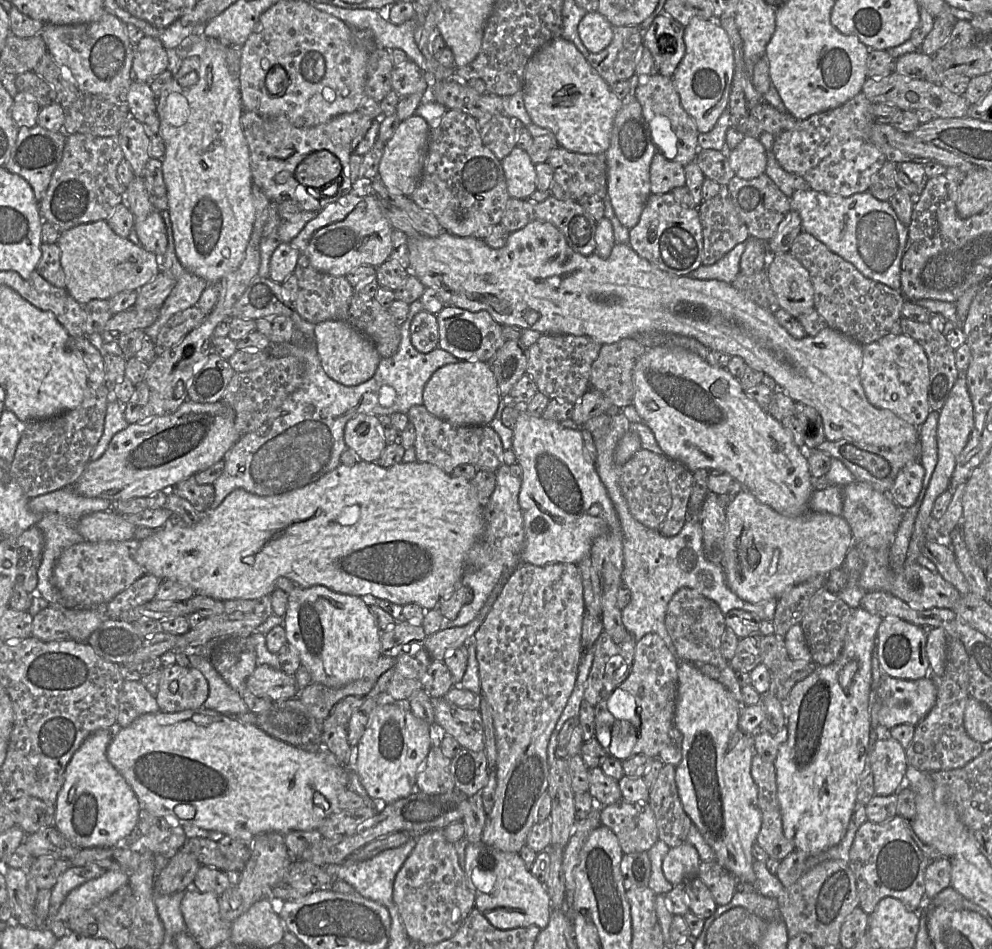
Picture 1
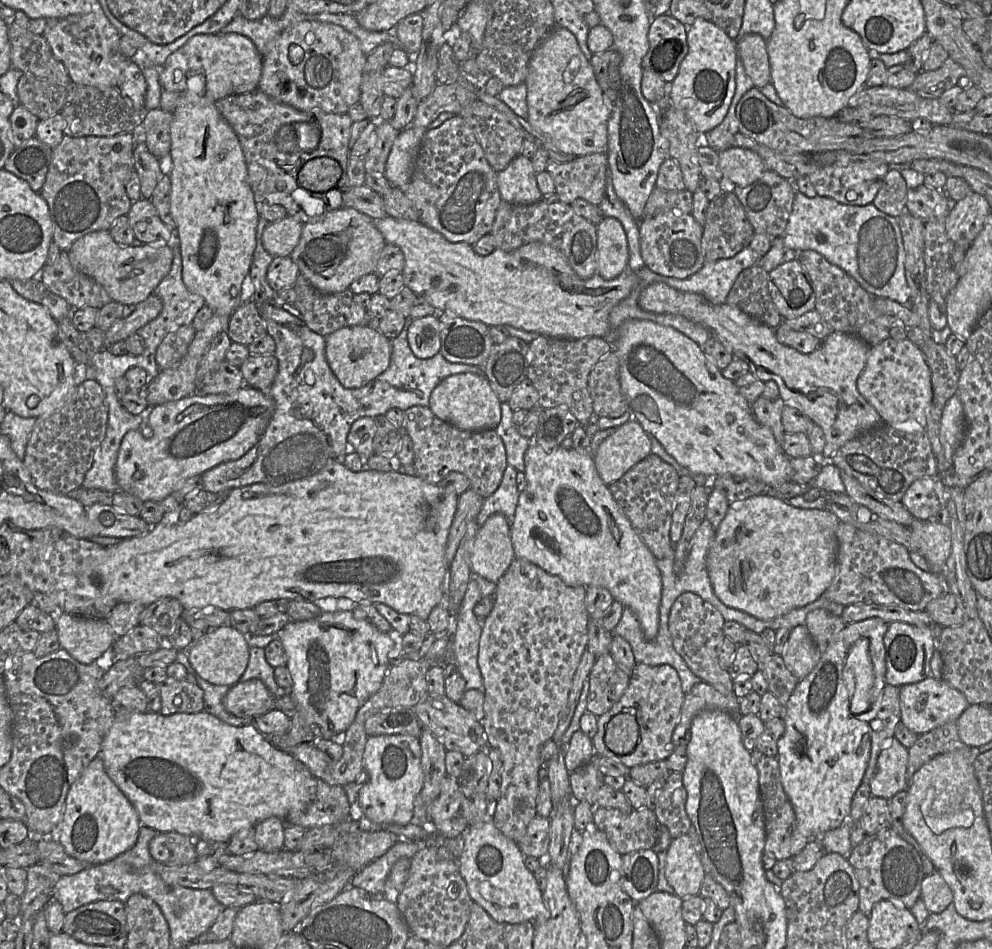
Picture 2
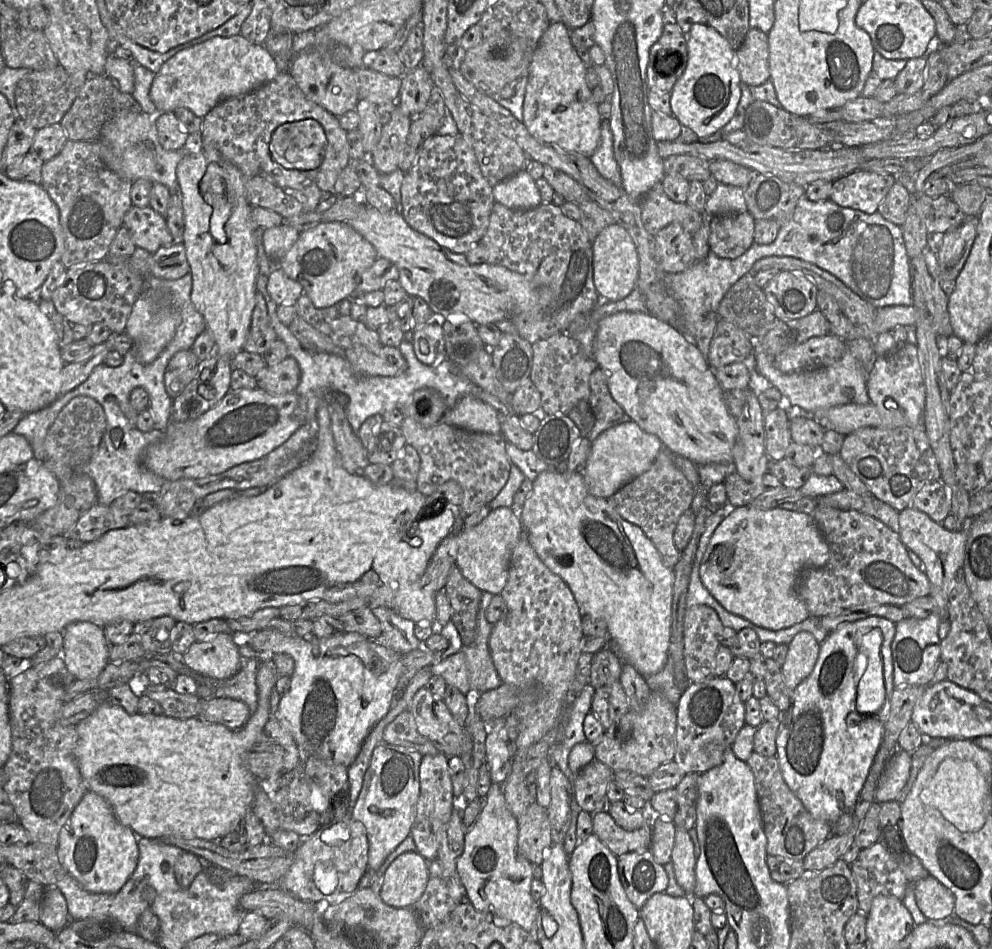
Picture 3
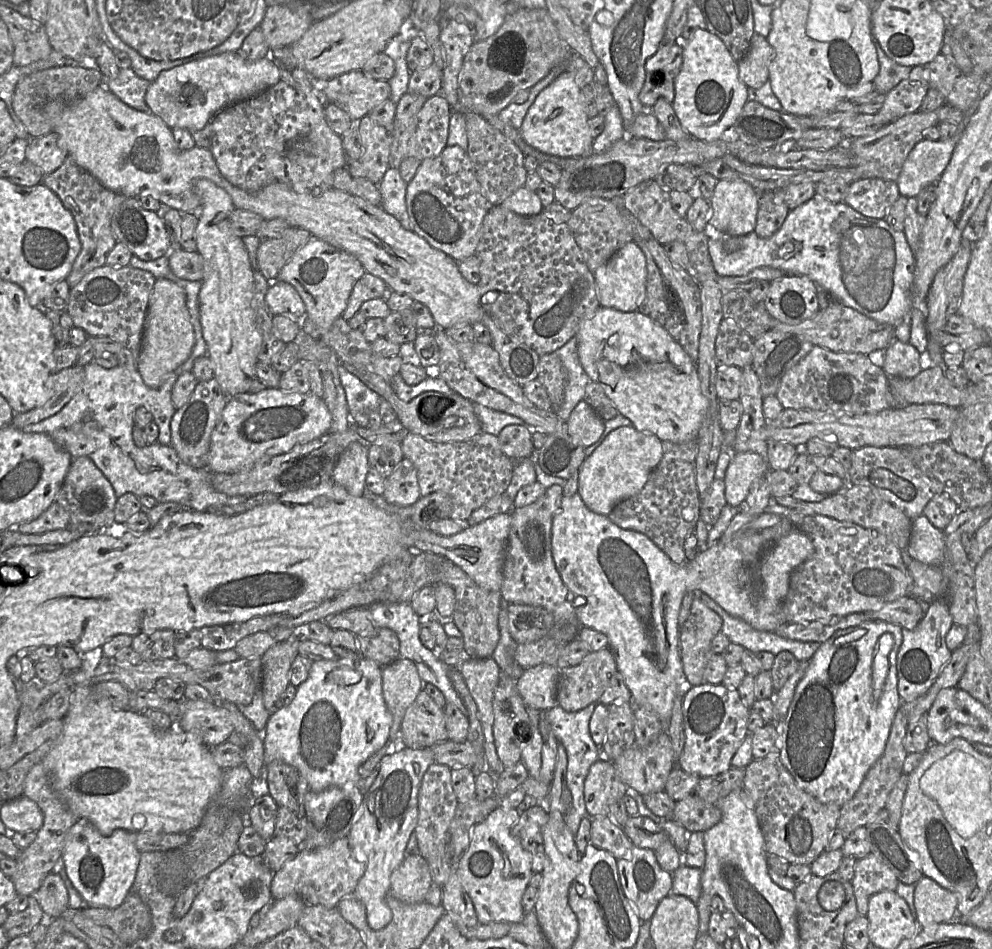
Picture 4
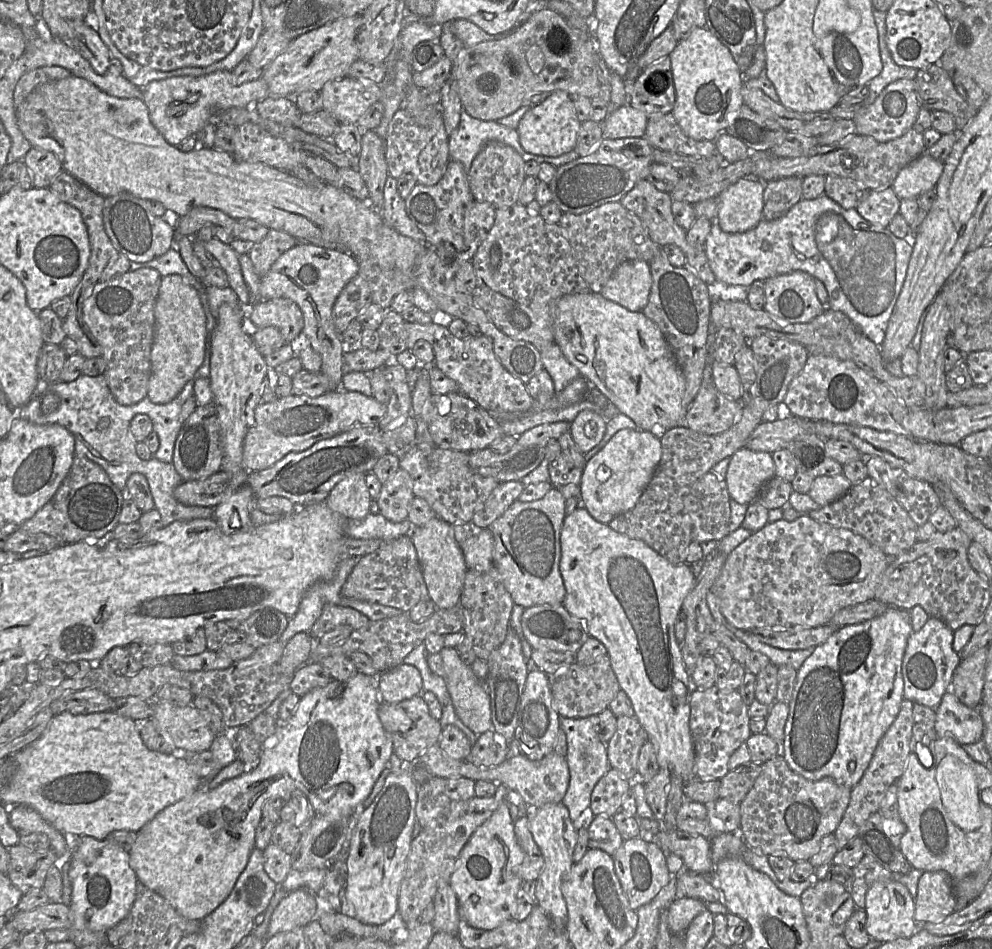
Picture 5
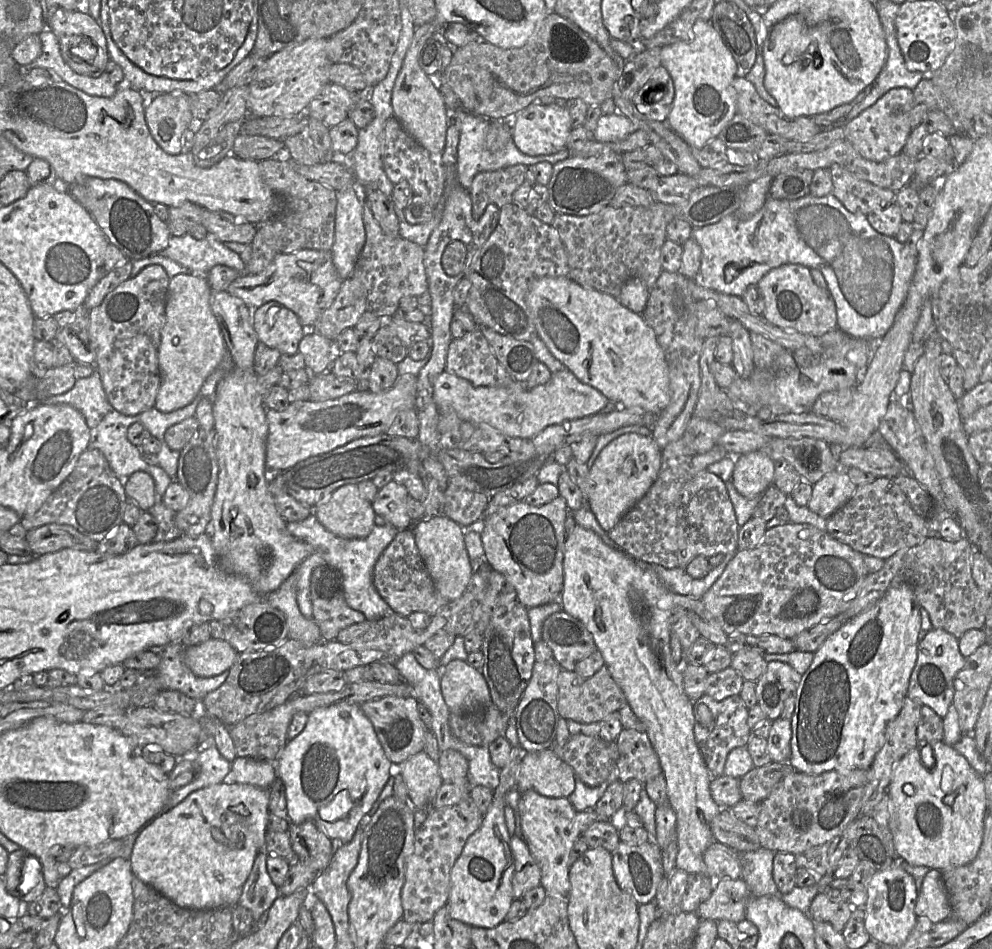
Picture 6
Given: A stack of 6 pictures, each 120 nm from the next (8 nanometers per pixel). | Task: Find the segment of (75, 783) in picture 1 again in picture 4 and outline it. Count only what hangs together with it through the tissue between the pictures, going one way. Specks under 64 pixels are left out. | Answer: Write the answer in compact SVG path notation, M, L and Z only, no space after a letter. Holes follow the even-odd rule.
M83 818L78 819L66 834L62 853L66 873L89 907L116 908L131 892L141 858L141 852L135 845L137 834L116 829L104 836Z

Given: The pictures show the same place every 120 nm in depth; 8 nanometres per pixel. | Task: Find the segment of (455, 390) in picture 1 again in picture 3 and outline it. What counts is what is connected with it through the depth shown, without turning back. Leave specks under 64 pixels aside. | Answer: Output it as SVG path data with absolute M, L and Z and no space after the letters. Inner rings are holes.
M464 396L444 414L442 422L468 432L501 434L497 411L473 396Z

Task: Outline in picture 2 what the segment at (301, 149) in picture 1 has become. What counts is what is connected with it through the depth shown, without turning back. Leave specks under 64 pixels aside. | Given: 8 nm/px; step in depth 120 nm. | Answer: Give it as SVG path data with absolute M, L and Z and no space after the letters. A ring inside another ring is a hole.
M258 89L244 94L230 95L217 101L216 107L239 139L247 164L249 184L258 205L280 205L287 210L289 216L298 217L304 224L313 223L314 218L306 213L306 205L320 198L309 195L309 190L299 185L297 175L305 162L317 157L326 156L338 161L342 168L340 187L343 188L343 192L348 190L349 140L354 123L348 113L326 113L320 109L301 111L275 101Z

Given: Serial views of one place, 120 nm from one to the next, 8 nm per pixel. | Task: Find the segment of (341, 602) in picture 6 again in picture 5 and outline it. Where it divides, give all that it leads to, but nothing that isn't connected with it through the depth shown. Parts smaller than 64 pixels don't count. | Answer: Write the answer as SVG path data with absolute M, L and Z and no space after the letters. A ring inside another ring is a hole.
M328 604L310 630L314 639L319 639L326 632L339 625L349 625L354 630L361 629L370 623L370 619L352 607Z

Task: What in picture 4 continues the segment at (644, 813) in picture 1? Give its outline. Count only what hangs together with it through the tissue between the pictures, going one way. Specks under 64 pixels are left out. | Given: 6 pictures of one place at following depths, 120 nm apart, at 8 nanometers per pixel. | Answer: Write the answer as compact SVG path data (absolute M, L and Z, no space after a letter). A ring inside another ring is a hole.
M609 815L591 817L591 841L595 847L611 853L616 859L623 858L634 846L622 827Z

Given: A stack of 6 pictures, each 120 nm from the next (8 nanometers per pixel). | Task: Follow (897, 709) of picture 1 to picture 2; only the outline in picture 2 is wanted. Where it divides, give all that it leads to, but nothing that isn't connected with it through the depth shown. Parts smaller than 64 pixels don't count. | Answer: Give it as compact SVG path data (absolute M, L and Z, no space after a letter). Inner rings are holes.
M929 676L926 679L899 688L901 724L917 735L924 734L946 723L957 721L970 705L965 696L943 679Z

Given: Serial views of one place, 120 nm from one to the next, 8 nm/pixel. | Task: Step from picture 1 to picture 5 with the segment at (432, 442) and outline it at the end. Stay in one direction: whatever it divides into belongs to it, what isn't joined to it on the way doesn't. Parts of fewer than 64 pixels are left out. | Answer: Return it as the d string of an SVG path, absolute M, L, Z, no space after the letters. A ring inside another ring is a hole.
M416 445L400 459L400 468L407 471L411 476L414 496L426 500L436 515L451 525L471 523L474 513L479 509L479 505L484 504L494 489L500 484L492 477L481 476L470 466L470 453L436 446L429 454L424 454Z

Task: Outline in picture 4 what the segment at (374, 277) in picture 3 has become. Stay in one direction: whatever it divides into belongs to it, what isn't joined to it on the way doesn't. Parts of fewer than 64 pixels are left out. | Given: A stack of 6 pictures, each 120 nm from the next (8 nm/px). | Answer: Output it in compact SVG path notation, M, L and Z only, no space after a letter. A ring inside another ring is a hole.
M369 272L365 274L355 283L352 294L349 298L347 307L342 317L349 321L358 311L361 305L371 299L384 297L389 287L383 279Z

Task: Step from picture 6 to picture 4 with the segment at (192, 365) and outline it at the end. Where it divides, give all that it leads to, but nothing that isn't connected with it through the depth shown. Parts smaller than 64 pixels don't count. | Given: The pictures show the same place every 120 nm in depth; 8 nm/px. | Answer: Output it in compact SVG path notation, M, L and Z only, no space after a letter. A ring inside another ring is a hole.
M156 279L149 297L137 370L145 385L158 388L191 355L195 333L186 305L186 292L173 281Z

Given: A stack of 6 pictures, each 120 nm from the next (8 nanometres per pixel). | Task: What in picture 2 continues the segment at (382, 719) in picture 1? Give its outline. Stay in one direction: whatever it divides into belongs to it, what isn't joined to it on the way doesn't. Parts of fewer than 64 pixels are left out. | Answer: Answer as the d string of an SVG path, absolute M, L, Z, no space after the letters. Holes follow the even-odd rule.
M402 734L368 736L363 769L366 781L359 790L364 816L374 824L406 825L414 815L414 802L423 786L419 738Z

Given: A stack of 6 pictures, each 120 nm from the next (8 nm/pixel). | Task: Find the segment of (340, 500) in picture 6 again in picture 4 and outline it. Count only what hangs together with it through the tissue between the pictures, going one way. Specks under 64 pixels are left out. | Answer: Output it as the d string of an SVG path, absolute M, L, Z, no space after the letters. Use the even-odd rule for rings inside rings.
M355 441L339 456L332 480L350 495L363 496L366 492L365 480L369 469L368 445Z

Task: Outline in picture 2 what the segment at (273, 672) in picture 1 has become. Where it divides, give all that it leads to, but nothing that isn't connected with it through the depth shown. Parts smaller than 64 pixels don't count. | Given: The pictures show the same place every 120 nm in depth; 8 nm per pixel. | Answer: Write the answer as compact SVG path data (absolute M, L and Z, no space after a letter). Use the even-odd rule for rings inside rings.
M259 679L237 682L224 698L225 710L240 718L254 719L275 708L276 698Z

